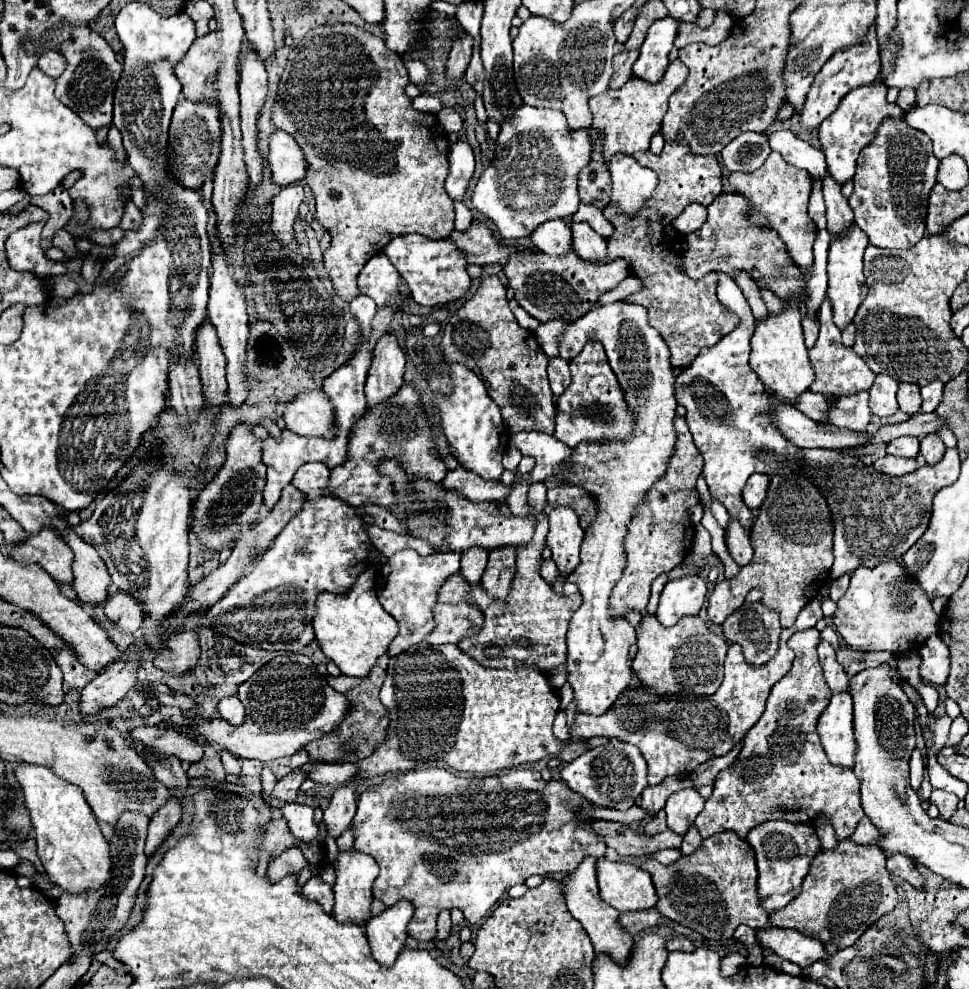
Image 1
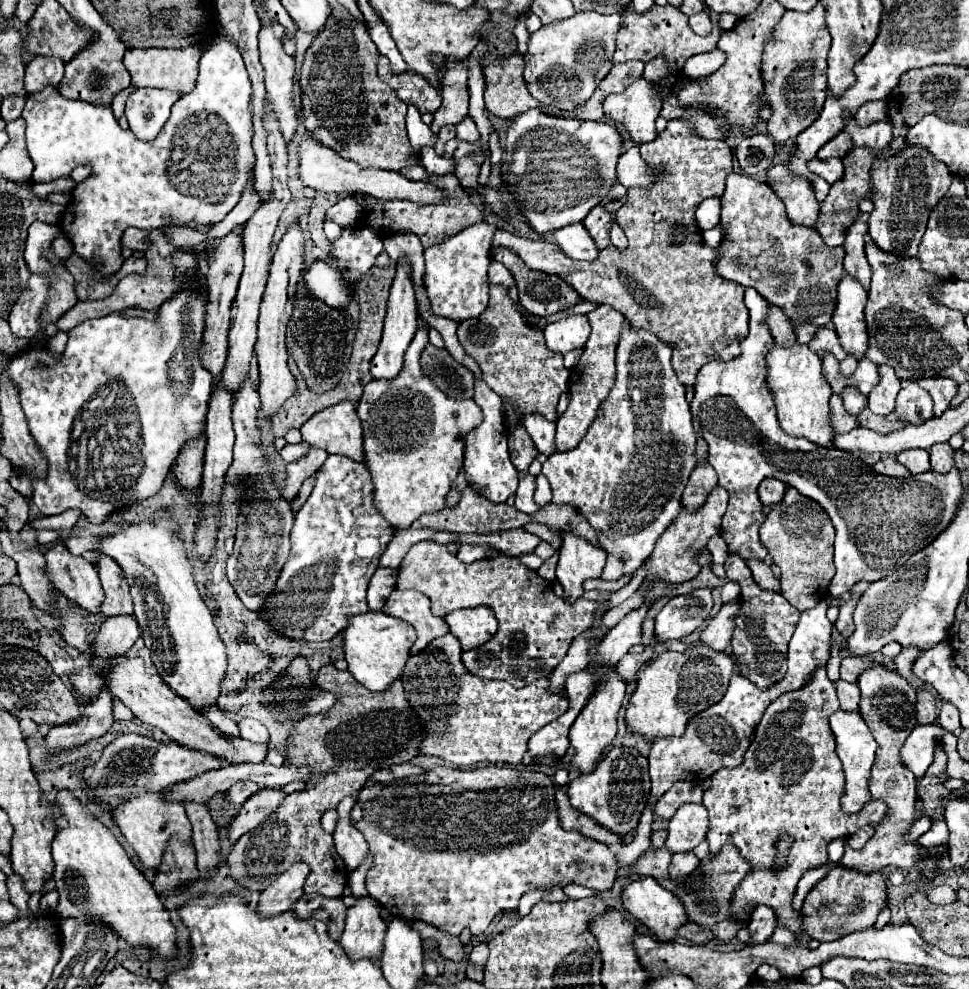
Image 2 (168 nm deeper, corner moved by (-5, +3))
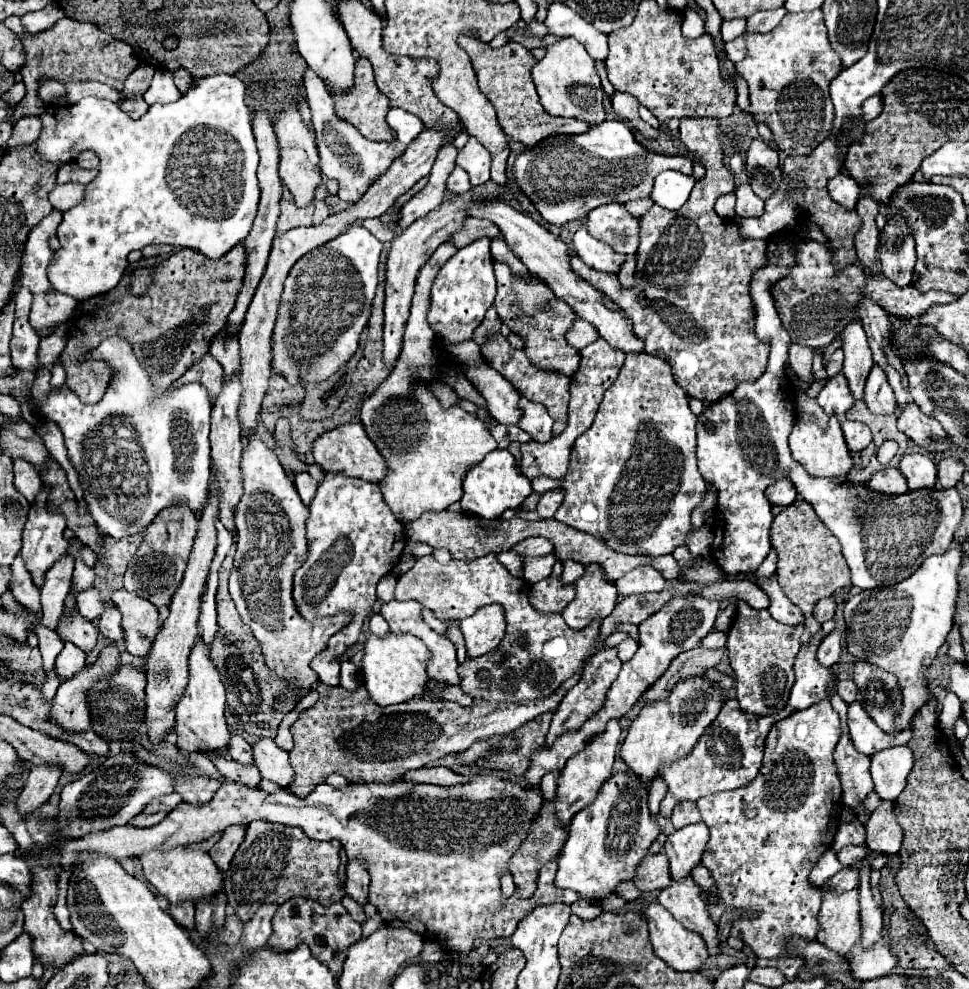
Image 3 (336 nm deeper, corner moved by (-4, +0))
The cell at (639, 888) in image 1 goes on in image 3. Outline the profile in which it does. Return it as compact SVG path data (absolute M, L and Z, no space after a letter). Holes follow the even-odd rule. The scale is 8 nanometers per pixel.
M652 902L644 910L650 928L650 940L658 958L662 958L676 972L702 972L708 960L708 950L704 940L686 930L674 916Z

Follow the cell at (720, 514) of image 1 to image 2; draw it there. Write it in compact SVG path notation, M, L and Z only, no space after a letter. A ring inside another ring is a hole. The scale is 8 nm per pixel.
M729 553L725 561L725 575L741 585L741 613L735 619L737 625L731 637L733 655L741 663L741 673L747 675L747 679L759 687L773 685L779 677L783 677L783 671L787 671L787 643L795 631L799 611L795 611L781 593L761 589L737 553Z

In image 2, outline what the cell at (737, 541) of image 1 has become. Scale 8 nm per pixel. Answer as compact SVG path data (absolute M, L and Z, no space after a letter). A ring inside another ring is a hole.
M751 557L751 559L747 559L747 567L751 569L755 583L759 583L763 589L779 591L779 579L773 577L771 567L769 567L765 561L761 561L761 559L757 559L757 557Z

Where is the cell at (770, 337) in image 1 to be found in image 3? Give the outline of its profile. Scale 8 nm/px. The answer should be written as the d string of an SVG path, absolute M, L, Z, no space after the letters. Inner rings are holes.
M836 416L830 418L828 432L822 432L818 422L796 420L794 430L790 434L790 450L792 450L794 460L798 460L804 466L804 470L816 478L836 478L838 482L842 482L848 478L850 470L854 468L850 450L846 446L846 440L844 440L844 434L842 434L842 428Z

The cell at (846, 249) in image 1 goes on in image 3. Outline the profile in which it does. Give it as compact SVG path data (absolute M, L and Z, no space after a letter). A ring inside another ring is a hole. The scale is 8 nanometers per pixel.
M854 320L848 324L842 332L844 336L844 376L848 380L848 386L852 390L854 400L862 400L864 396L864 384L870 374L870 368L874 366L870 356L870 346L866 344L866 332L860 324L860 320Z

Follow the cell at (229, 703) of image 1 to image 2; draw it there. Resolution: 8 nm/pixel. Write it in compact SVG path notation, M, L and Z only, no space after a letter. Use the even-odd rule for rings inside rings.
M243 717L243 719L237 723L237 727L239 727L243 739L249 739L249 741L253 741L253 743L267 743L267 741L269 741L269 733L267 733L265 725L261 725L257 719Z

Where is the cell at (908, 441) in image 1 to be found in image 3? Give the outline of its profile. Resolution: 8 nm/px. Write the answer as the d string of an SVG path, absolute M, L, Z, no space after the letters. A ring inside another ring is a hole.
M910 454L900 460L900 472L908 482L910 490L934 488L936 464L926 454Z

